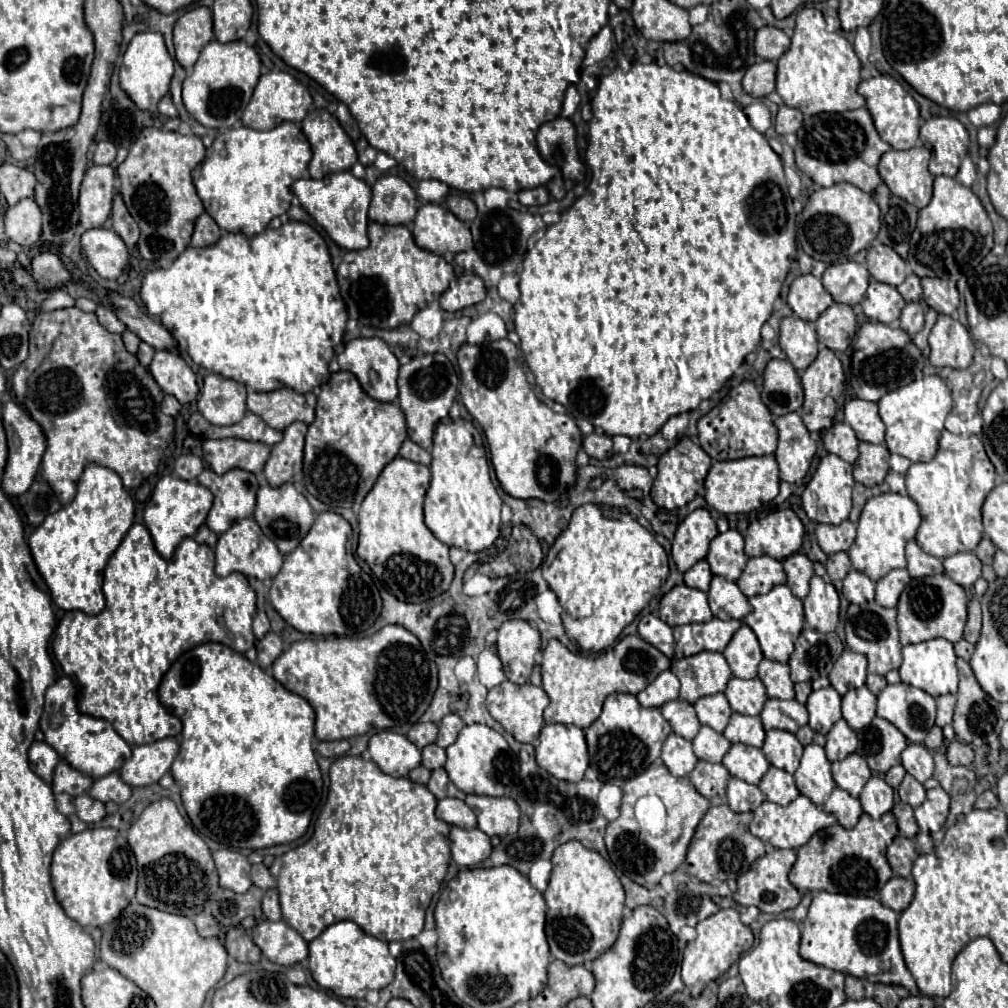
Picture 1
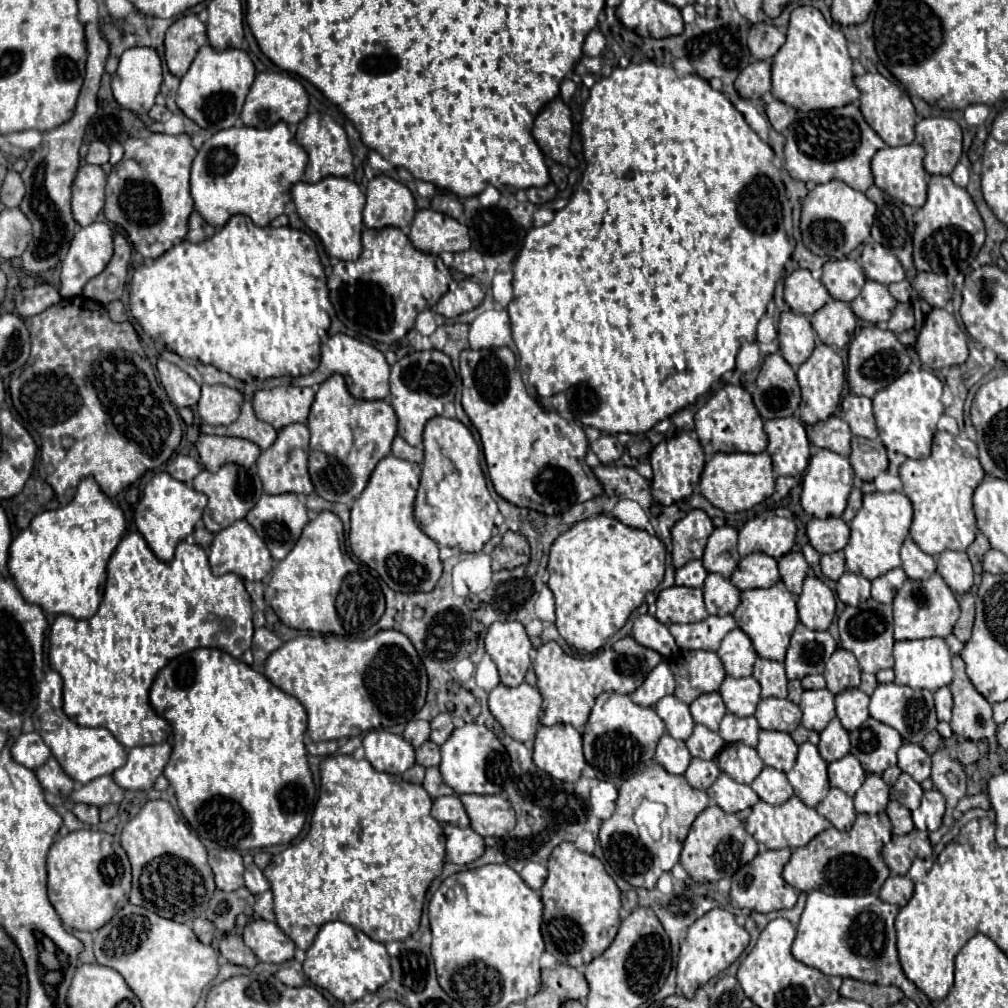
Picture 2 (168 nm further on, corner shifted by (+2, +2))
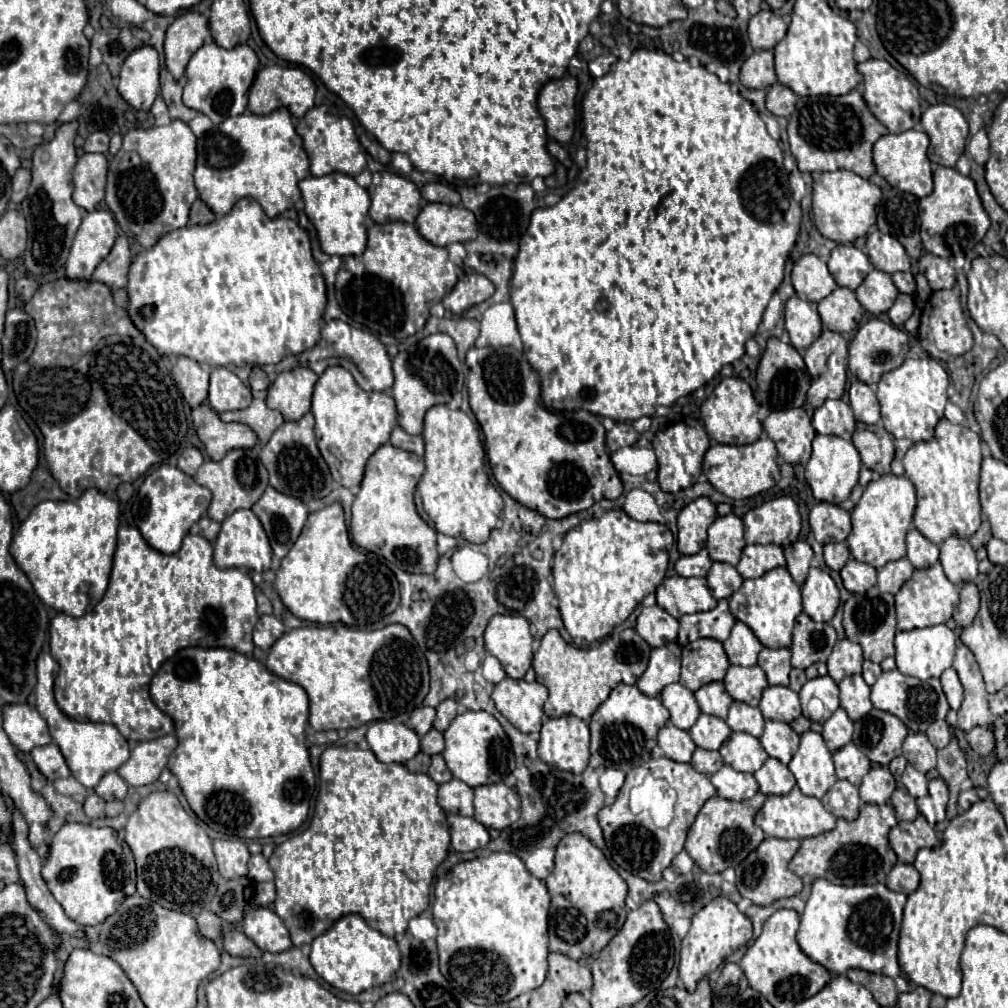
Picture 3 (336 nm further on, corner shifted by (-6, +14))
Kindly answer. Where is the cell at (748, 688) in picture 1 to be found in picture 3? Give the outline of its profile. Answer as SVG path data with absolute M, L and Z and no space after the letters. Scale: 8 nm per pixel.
M730 665L724 677L724 687L734 701L742 701L756 707L760 703L762 691L768 687L768 681L766 673L758 665L752 667Z

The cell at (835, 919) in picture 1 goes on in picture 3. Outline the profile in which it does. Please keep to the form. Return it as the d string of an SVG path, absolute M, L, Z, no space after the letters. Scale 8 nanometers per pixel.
M816 879L800 917L796 941L814 963L834 975L846 975L848 969L864 969L878 975L898 977L902 975L898 965L898 933L904 903L906 895L890 891L884 883L844 887Z

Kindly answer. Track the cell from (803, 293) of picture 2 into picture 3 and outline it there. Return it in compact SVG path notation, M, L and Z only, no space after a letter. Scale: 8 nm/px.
M802 255L792 269L792 285L800 299L822 301L836 289L836 281L830 275L826 263L816 255Z

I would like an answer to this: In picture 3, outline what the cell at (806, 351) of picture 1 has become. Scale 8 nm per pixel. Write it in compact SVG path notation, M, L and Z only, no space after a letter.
M798 297L788 299L784 309L784 319L786 319L786 331L790 335L790 343L798 351L810 347L822 333L820 315L814 303L810 301L802 301Z

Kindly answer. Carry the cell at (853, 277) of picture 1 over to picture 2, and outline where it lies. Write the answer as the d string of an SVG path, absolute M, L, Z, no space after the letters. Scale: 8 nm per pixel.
M836 259L824 265L822 283L828 293L840 301L854 301L860 295L860 289L866 283L864 271L854 259Z

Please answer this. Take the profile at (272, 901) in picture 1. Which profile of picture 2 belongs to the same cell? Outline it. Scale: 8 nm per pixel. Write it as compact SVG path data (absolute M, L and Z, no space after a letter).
M266 891L266 893L260 893L256 895L256 905L254 905L254 911L258 917L266 919L266 921L274 921L274 903L272 903L272 891Z

